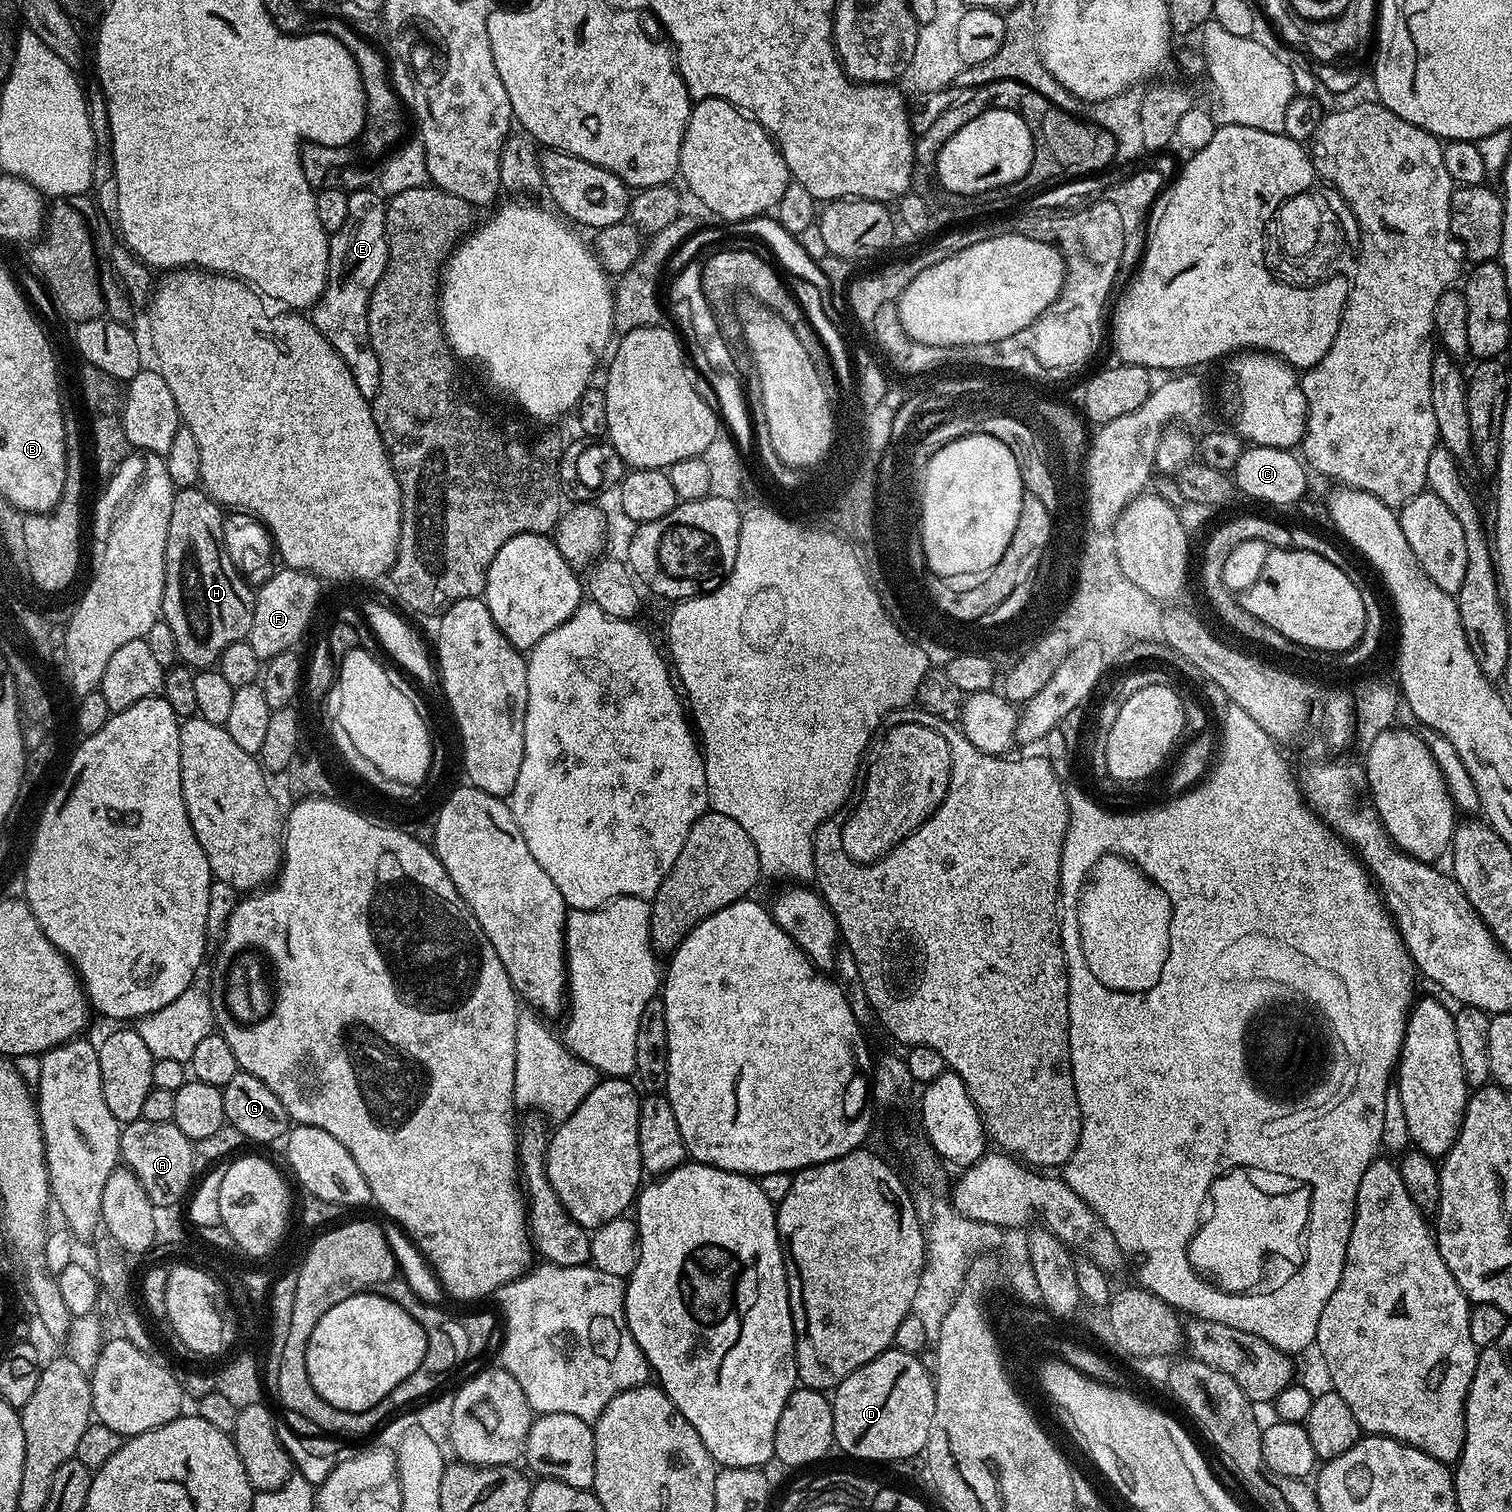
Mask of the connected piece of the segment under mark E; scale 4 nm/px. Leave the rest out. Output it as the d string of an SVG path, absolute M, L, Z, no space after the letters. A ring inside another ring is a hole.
M371 187L351 193L348 200L346 222L338 232L331 233L328 242L328 285L311 309L310 319L322 338L338 350L350 374L354 374L358 390L362 390L370 402L380 389L380 367L378 354L374 354L374 346L368 337L368 307L388 261L386 200Z

